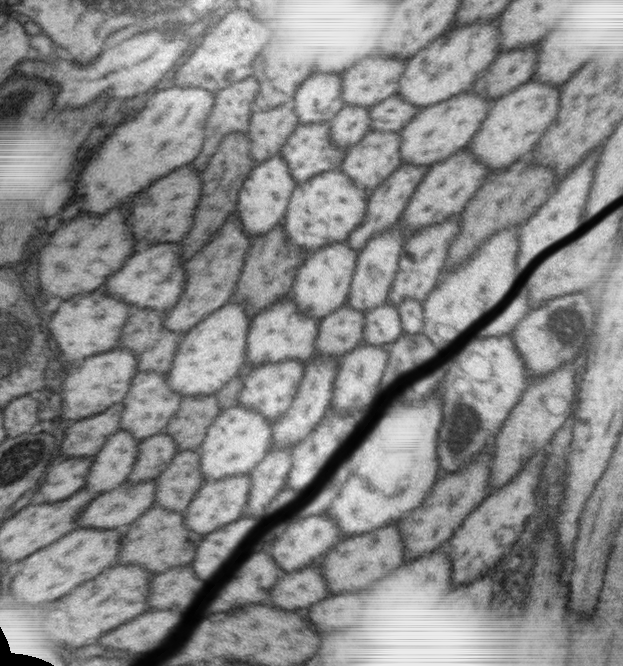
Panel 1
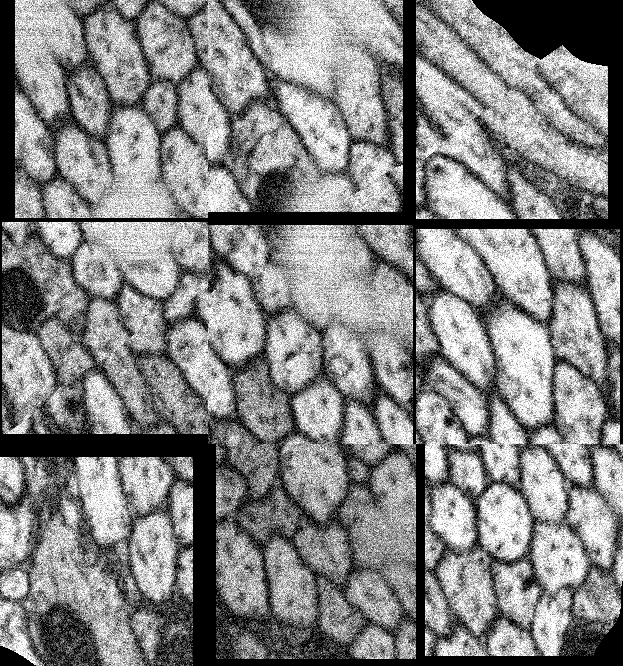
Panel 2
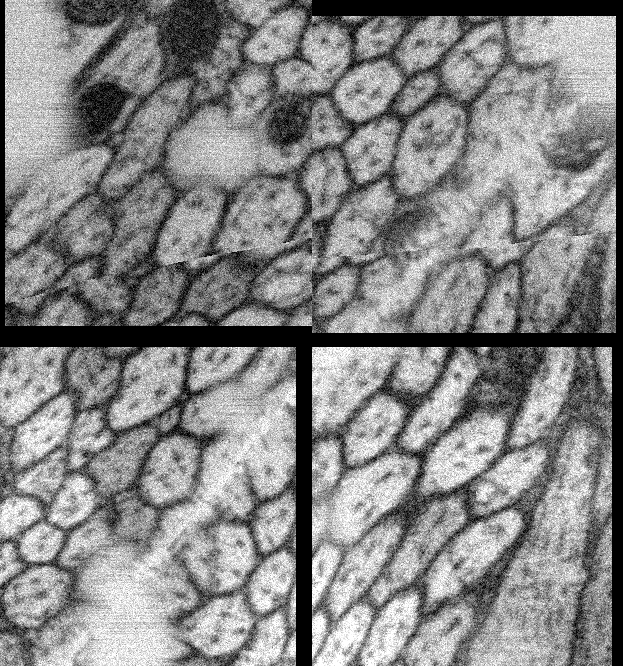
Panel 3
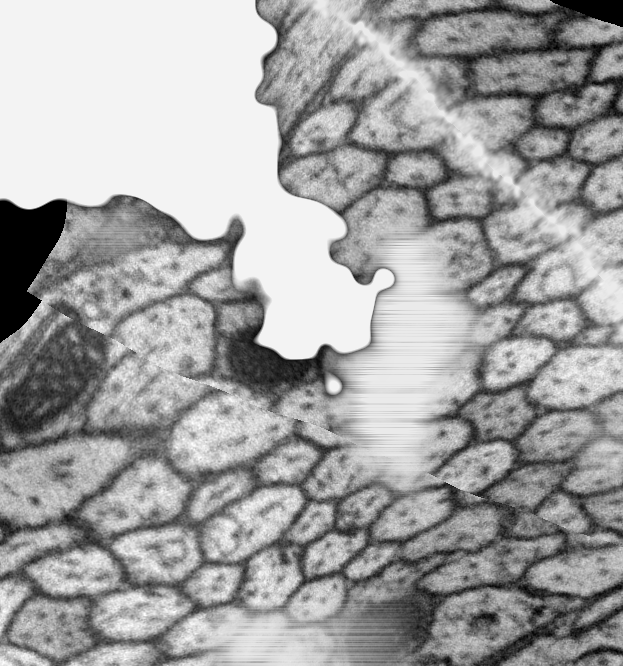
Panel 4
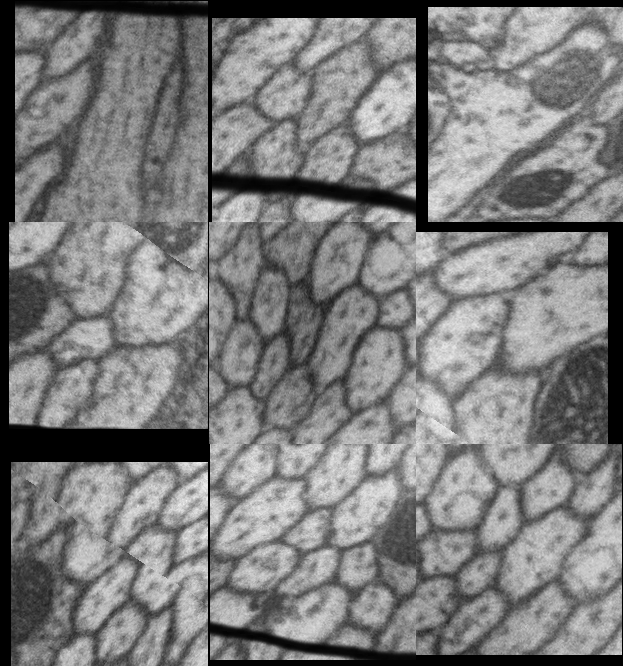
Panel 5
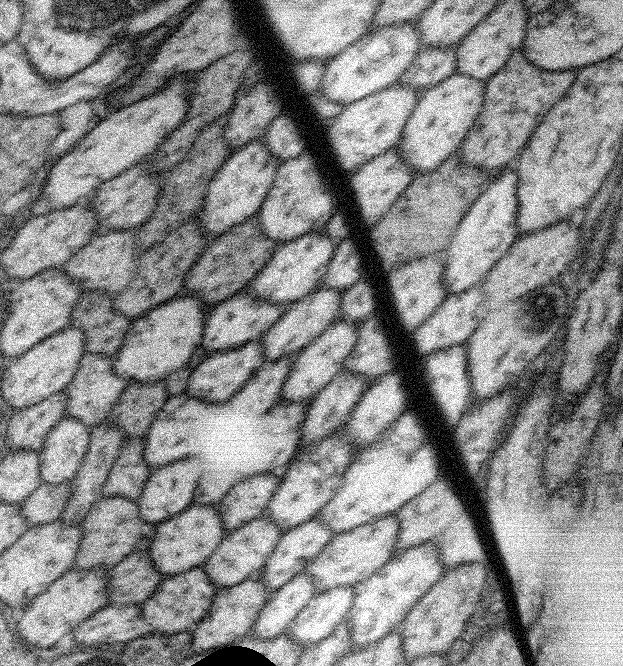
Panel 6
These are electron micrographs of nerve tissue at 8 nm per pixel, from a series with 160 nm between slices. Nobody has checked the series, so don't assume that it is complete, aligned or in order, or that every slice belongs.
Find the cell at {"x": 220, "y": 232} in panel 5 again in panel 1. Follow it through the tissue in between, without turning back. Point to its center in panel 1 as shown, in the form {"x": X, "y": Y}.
{"x": 102, "y": 380}

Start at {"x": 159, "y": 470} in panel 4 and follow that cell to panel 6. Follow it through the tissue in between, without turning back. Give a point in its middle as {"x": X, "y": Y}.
{"x": 487, "y": 49}

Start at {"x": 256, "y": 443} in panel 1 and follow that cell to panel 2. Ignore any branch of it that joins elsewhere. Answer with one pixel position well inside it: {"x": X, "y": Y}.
{"x": 394, "y": 482}

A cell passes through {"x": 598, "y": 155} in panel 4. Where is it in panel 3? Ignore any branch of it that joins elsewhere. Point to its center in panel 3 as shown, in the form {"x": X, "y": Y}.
{"x": 269, "y": 587}

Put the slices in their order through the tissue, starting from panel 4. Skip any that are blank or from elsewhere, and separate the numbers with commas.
4, 5, 3, 2, 6, 1

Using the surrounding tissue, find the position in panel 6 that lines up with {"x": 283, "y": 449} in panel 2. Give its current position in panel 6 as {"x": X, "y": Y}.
{"x": 153, "y": 322}

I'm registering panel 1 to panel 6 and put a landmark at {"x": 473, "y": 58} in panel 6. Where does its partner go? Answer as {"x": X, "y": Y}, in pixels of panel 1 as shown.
{"x": 535, "y": 84}

